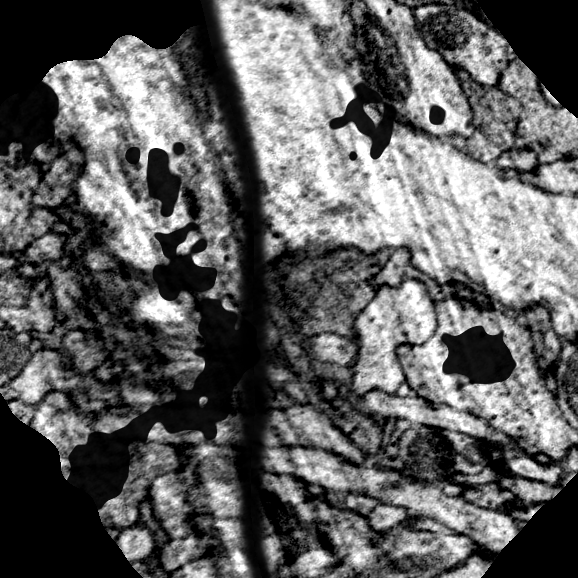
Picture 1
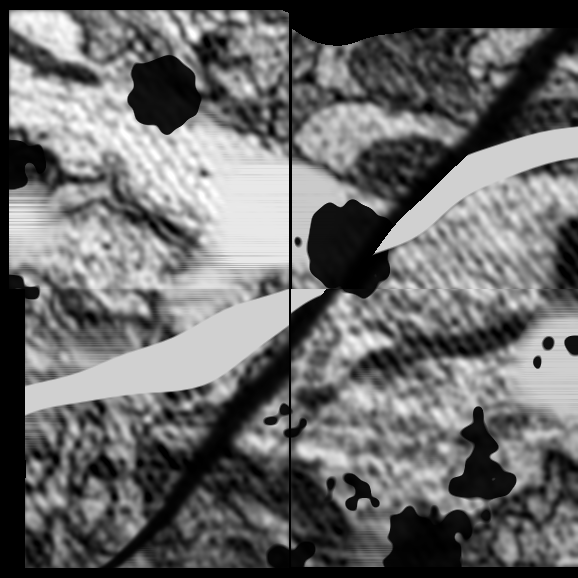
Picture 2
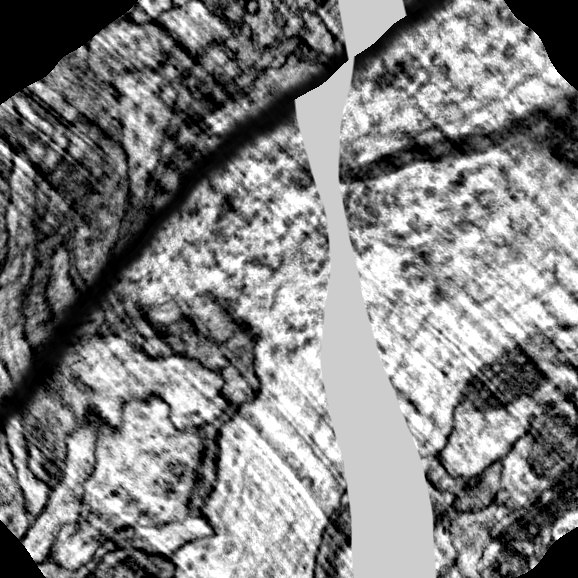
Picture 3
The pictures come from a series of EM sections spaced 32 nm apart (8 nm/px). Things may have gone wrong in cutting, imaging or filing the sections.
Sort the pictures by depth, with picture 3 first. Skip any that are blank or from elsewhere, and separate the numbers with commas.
3, 2, 1

